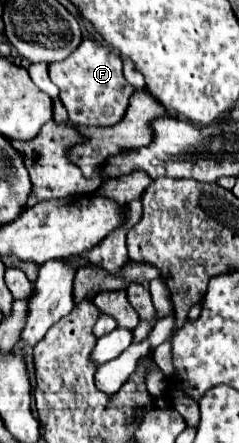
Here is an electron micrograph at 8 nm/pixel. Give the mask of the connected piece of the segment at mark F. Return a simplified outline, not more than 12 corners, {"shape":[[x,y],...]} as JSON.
{"shape":[[83,39],[49,77],[69,121],[109,127],[135,91],[121,57]]}

